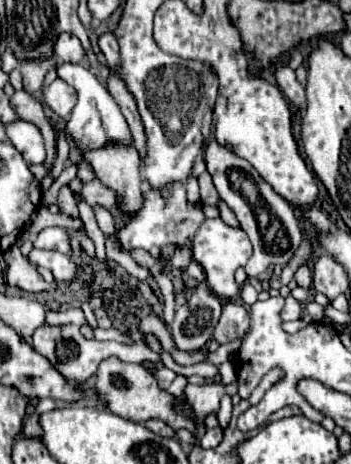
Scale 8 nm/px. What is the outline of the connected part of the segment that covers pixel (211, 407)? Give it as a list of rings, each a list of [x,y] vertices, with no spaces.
[[[205,382],[205,384],[187,384],[184,396],[191,400],[191,406],[195,408],[195,424],[203,424],[209,414],[219,412],[219,400],[228,394],[237,393],[237,382],[223,384],[223,382]]]

